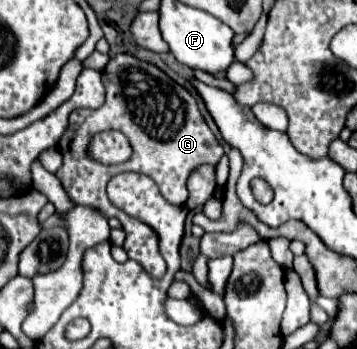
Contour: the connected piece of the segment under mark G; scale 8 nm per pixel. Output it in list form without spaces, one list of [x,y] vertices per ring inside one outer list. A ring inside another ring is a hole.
[[[116,54],[102,70],[102,80],[106,86],[104,106],[96,110],[76,110],[70,114],[70,126],[58,142],[64,164],[56,172],[56,176],[60,178],[74,204],[98,208],[106,218],[118,218],[126,232],[124,250],[128,252],[128,258],[140,262],[148,274],[162,276],[166,272],[166,262],[158,250],[158,234],[150,226],[116,208],[106,196],[106,184],[114,174],[142,172],[158,184],[162,196],[170,204],[182,206],[188,198],[186,180],[190,172],[198,164],[218,164],[218,160],[224,156],[224,150],[204,122],[194,96],[186,88],[170,80],[160,68],[130,54]],[[104,130],[120,130],[128,138],[132,146],[130,160],[116,166],[94,164],[88,154],[88,146],[92,136]]]

